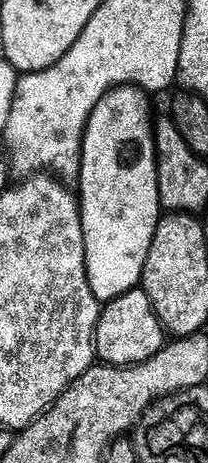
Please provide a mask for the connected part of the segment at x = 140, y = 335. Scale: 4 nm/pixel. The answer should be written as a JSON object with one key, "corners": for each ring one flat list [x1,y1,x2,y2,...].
{"corners":[[144,288,132,289,124,293,122,297,116,297,114,301,104,306,101,321,97,324,97,356,107,365,142,365,147,359,159,355,159,351,167,344,167,330,161,323,148,293]]}

